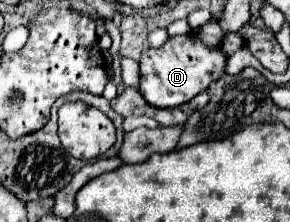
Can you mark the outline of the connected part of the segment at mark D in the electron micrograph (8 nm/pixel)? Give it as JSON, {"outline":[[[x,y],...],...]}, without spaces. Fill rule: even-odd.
{"outline":[[[181,35],[169,39],[157,49],[149,49],[141,55],[141,81],[139,93],[143,99],[159,109],[179,107],[191,101],[197,93],[205,91],[211,81],[219,79],[225,73],[225,55],[221,49],[209,49],[193,35]]]}

